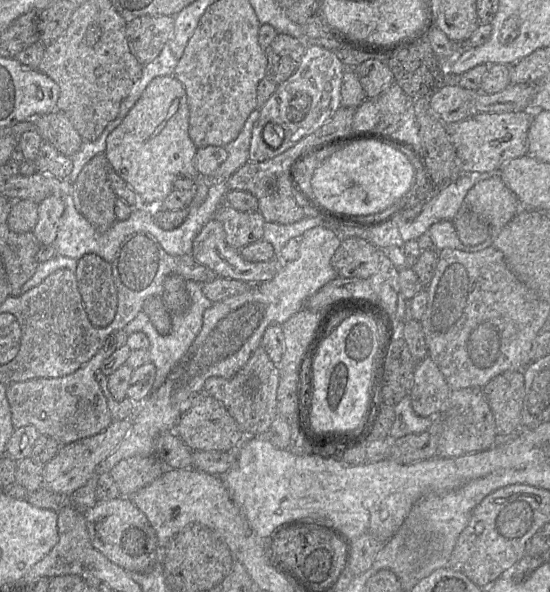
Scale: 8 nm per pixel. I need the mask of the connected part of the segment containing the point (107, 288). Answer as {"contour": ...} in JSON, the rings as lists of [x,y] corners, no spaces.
{"contour":[[[86,254],[78,260],[75,276],[87,316],[95,327],[110,324],[117,307],[117,290],[111,264],[98,255]]]}

